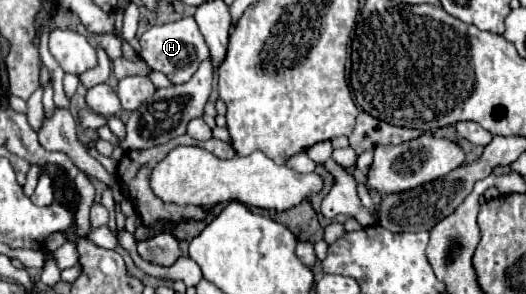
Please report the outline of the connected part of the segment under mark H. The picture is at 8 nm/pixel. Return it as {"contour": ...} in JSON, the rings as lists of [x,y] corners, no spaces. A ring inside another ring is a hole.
{"contour":[[[185,16],[175,22],[167,22],[161,26],[151,26],[141,36],[141,52],[139,58],[149,64],[151,70],[163,72],[173,84],[185,84],[195,74],[199,62],[209,58],[209,48],[199,32],[199,26],[193,16]]]}

